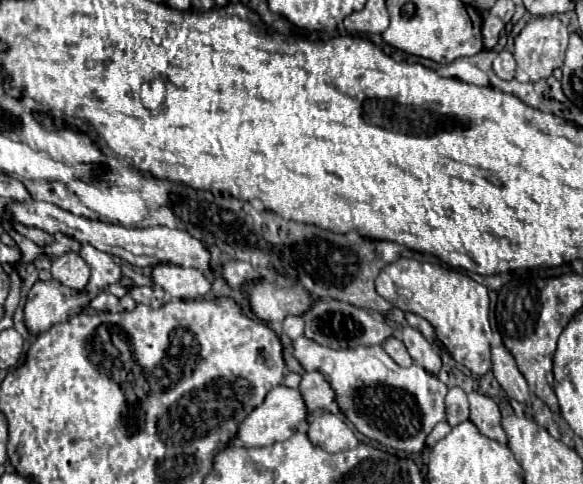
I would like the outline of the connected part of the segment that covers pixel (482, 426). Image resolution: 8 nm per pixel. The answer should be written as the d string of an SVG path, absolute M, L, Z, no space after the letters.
M469 392L469 404L471 404L469 420L477 426L477 430L487 438L505 444L507 436L501 426L501 410L497 402L479 392Z

